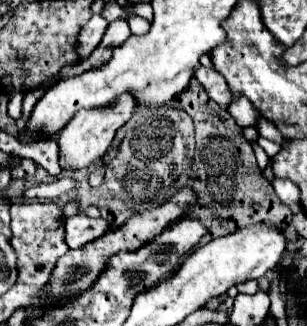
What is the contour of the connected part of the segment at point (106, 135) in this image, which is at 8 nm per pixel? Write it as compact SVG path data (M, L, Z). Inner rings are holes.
M122 94L108 106L100 106L100 108L92 108L92 110L78 110L74 114L74 118L68 122L68 126L64 126L64 130L60 130L60 140L58 140L60 166L64 170L82 170L82 168L88 168L94 160L102 158L106 154L116 130L122 128L132 118L134 110L136 110L136 98L132 94Z

